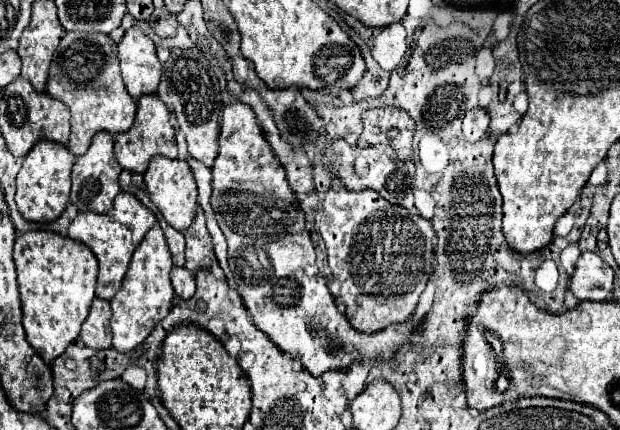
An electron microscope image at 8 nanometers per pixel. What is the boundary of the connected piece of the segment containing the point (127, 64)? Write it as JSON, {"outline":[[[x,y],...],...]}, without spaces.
{"outline":[[[129,28],[119,42],[119,62],[127,92],[131,98],[157,92],[161,78],[161,62],[155,54],[153,40],[139,28]]]}

